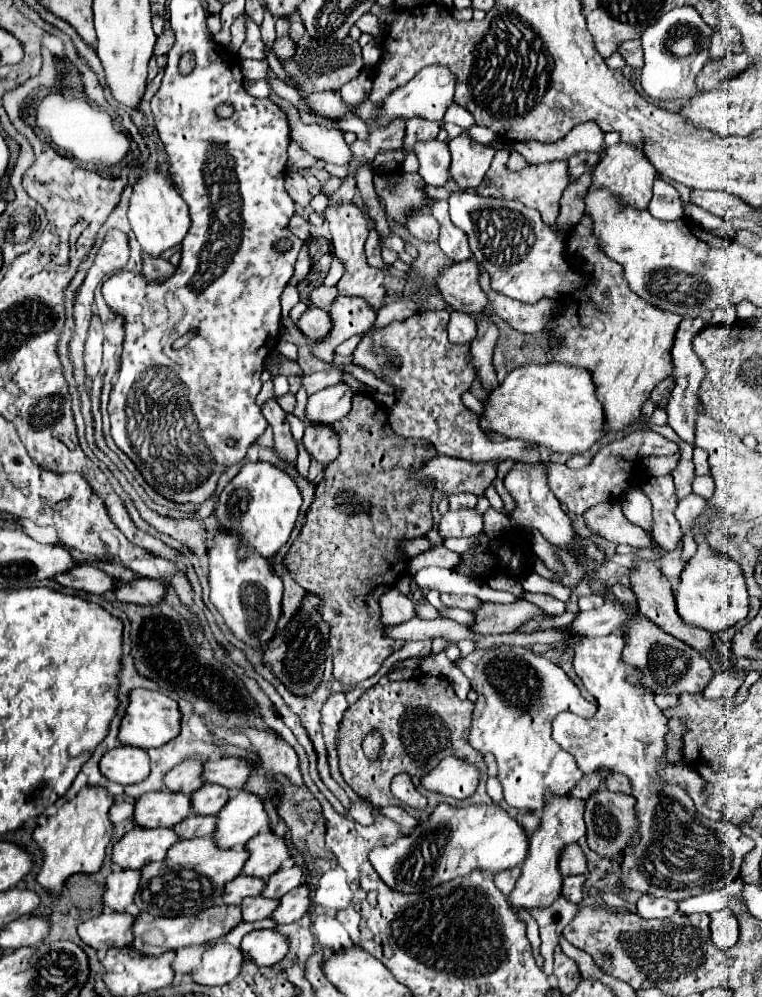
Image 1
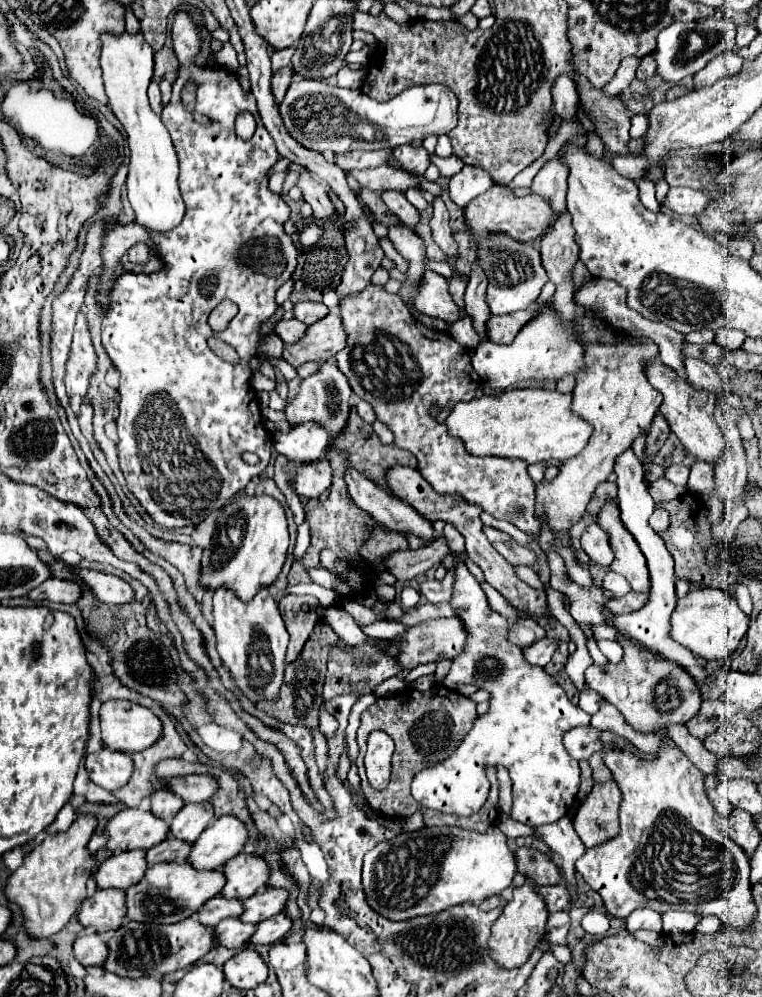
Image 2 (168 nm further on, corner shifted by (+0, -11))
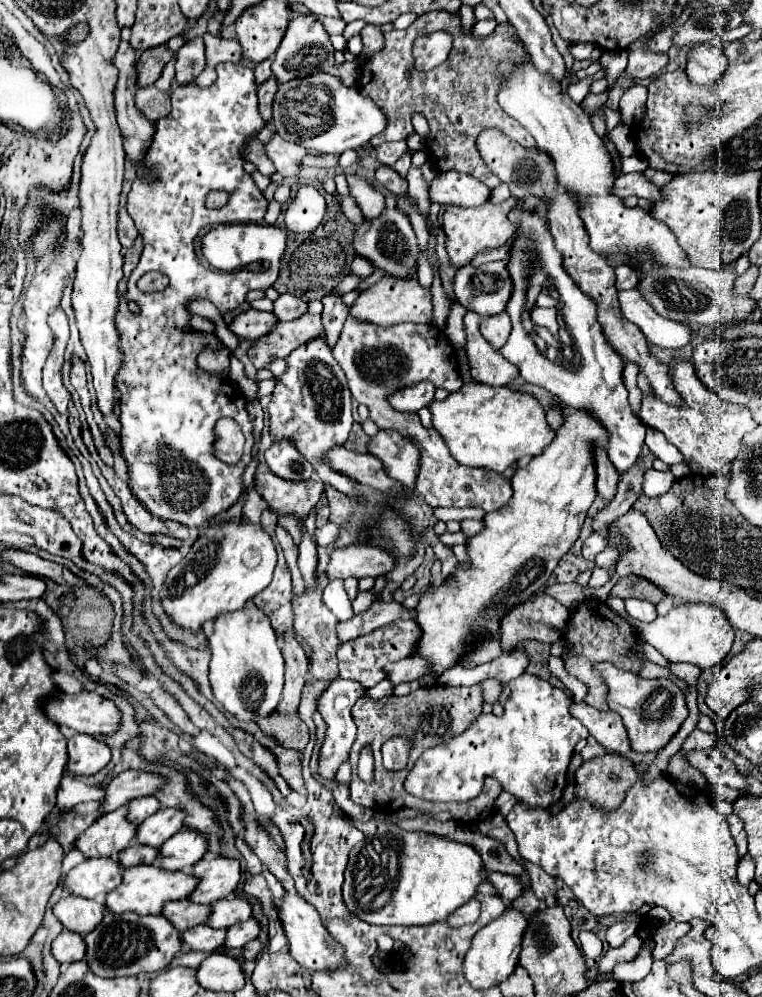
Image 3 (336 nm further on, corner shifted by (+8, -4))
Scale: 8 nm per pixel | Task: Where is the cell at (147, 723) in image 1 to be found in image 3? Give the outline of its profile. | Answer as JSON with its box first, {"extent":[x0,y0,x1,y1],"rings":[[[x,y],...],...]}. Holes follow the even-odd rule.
{"extent":[43,692,119,736],"rings":[[[79,692],[79,694],[53,694],[43,704],[45,716],[55,724],[65,724],[75,732],[101,736],[111,734],[119,728],[119,710],[117,706],[101,698],[95,692]]]}

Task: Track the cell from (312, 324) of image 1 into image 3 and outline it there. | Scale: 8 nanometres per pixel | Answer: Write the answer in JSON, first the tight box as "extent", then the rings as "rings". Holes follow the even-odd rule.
{"extent":[229,310,277,342],"rings":[[[245,310],[233,318],[229,324],[229,330],[243,340],[253,342],[255,338],[261,338],[261,334],[267,334],[277,324],[277,318],[271,312],[259,312],[259,310]]]}

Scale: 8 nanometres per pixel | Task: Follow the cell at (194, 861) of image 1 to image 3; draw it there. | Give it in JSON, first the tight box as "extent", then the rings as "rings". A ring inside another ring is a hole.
{"extent":[105,866,197,914],"rings":[[[131,866],[123,870],[123,882],[105,896],[105,906],[113,914],[137,912],[137,914],[161,914],[161,906],[169,900],[185,900],[193,888],[197,886],[197,878],[183,872],[167,872],[157,870],[157,866]]]}

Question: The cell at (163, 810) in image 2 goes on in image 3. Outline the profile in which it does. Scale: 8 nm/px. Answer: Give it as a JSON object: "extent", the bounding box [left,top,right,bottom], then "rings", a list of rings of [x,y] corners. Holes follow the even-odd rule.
{"extent":[127,796,159,824],"rings":[[[145,796],[145,798],[135,798],[133,802],[129,802],[129,812],[127,818],[133,824],[141,824],[145,818],[149,818],[153,812],[159,810],[159,802],[153,796]]]}

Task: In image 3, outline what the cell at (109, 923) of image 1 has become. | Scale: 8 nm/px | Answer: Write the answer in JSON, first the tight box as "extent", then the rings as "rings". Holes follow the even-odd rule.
{"extent":[51,932,85,962],"rings":[[[61,932],[51,942],[51,954],[57,962],[77,962],[85,958],[85,942],[81,934],[73,932]]]}

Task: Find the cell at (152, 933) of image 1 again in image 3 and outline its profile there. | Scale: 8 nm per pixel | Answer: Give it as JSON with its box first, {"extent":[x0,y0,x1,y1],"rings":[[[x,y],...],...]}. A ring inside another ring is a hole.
{"extent":[85,910,181,978],"rings":[[[105,910],[101,924],[85,936],[85,960],[93,974],[101,978],[137,976],[139,972],[159,972],[167,968],[173,956],[181,950],[179,930],[169,926],[165,916],[139,916],[139,914],[113,914]]]}

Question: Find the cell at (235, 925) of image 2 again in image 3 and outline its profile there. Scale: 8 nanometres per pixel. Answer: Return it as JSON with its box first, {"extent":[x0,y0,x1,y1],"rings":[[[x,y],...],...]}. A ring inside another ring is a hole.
{"extent":[181,924,225,952],"rings":[[[205,924],[181,932],[181,942],[185,950],[193,952],[215,952],[221,948],[223,940],[225,940],[225,930],[209,930],[209,926]]]}

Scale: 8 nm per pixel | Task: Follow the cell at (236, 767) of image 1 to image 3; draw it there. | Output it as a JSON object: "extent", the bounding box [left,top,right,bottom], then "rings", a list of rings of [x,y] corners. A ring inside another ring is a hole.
{"extent":[101,770,163,812],"rings":[[[127,770],[117,774],[105,788],[105,796],[101,802],[101,812],[113,812],[119,806],[125,806],[133,798],[151,796],[163,786],[163,778],[157,774],[147,774],[139,770]]]}

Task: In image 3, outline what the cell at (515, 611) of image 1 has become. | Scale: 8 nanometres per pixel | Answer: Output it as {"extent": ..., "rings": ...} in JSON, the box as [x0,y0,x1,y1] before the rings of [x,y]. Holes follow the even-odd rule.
{"extent":[337,620,419,688],"rings":[[[399,620],[391,622],[387,626],[381,626],[373,630],[371,634],[365,634],[361,638],[349,640],[339,646],[337,660],[339,660],[339,676],[345,680],[357,680],[363,688],[371,688],[379,684],[385,678],[385,664],[397,662],[407,658],[415,650],[415,640],[419,638],[417,624],[413,620]]]}

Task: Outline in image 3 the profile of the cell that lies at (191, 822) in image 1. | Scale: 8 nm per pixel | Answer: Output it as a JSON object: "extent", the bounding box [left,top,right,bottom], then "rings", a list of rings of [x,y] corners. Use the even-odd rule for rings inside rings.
{"extent":[117,842,157,868],"rings":[[[133,842],[133,846],[125,848],[117,856],[117,862],[121,864],[121,868],[129,868],[139,864],[153,864],[153,858],[157,858],[157,850],[153,850],[151,846],[141,846],[139,842]]]}

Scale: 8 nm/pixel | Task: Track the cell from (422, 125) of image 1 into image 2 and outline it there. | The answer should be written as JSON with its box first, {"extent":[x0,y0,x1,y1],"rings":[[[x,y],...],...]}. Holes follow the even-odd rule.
{"extent":[393,145,431,173],"rings":[[[401,145],[393,149],[393,157],[403,165],[403,169],[411,173],[425,173],[425,169],[431,165],[429,153],[423,147],[413,147],[413,145]]]}

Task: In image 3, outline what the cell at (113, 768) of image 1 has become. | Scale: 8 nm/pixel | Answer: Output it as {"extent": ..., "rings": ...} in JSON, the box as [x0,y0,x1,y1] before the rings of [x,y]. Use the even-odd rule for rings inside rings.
{"extent":[67,734,111,776],"rings":[[[75,734],[67,740],[67,756],[67,772],[91,776],[109,764],[111,750],[95,736]]]}

